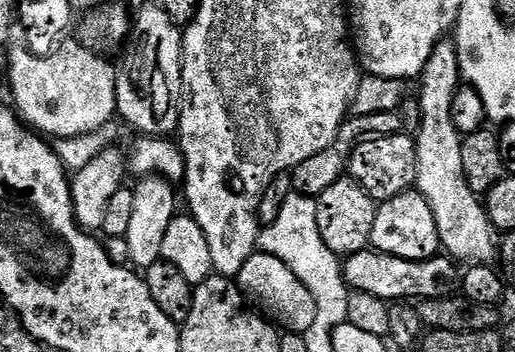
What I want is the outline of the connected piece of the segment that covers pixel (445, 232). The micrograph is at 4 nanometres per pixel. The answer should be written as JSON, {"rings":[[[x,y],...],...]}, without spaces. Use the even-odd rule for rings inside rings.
{"rings":[[[452,42],[437,44],[418,77],[420,133],[415,133],[414,136],[416,142],[414,188],[424,195],[430,206],[438,228],[441,249],[456,262],[468,260],[466,262],[469,265],[491,265],[498,256],[498,240],[488,220],[487,207],[482,203],[478,193],[470,190],[466,174],[462,174],[460,149],[462,133],[452,124],[452,96],[458,90],[460,79],[454,44]]]}

